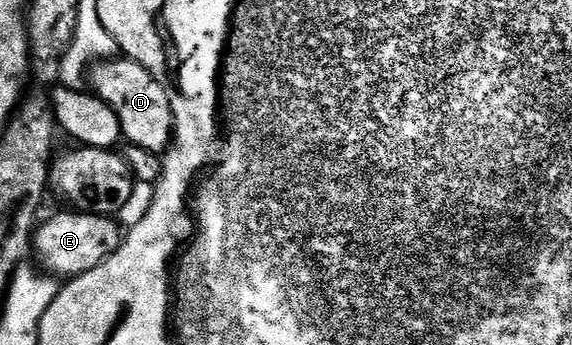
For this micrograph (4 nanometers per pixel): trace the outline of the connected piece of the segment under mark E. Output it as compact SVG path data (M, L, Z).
M67 213L71 215L55 215L48 223L40 222L33 236L33 255L39 258L38 266L46 274L52 277L67 275L63 277L74 277L84 275L87 271L92 271L97 264L103 262L107 256L112 255L121 242L121 230L115 224L114 218L105 215L85 215L82 213Z

